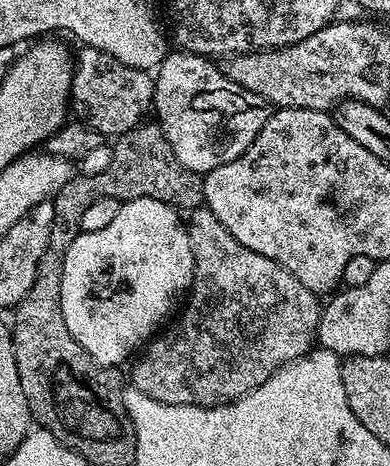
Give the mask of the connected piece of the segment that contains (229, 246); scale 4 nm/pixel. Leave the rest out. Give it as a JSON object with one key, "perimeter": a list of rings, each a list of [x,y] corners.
{"perimeter":[[[200,208],[190,211],[185,225],[195,271],[182,307],[183,315],[182,310],[178,315],[179,327],[172,338],[164,342],[152,341],[143,352],[147,354],[140,353],[134,359],[135,367],[131,370],[131,378],[129,374],[129,382],[134,389],[161,404],[200,406],[208,410],[236,402],[250,390],[265,384],[265,380],[272,378],[282,366],[305,357],[319,336],[321,302],[317,295],[305,288],[305,284],[301,284],[301,280],[297,280],[297,276],[293,276],[293,272],[277,264],[277,260],[269,260],[269,256],[261,256],[261,252],[245,248],[245,244],[241,244],[241,240],[237,240],[237,236],[233,236],[233,232],[229,232],[229,228],[225,228],[211,210]]]}

